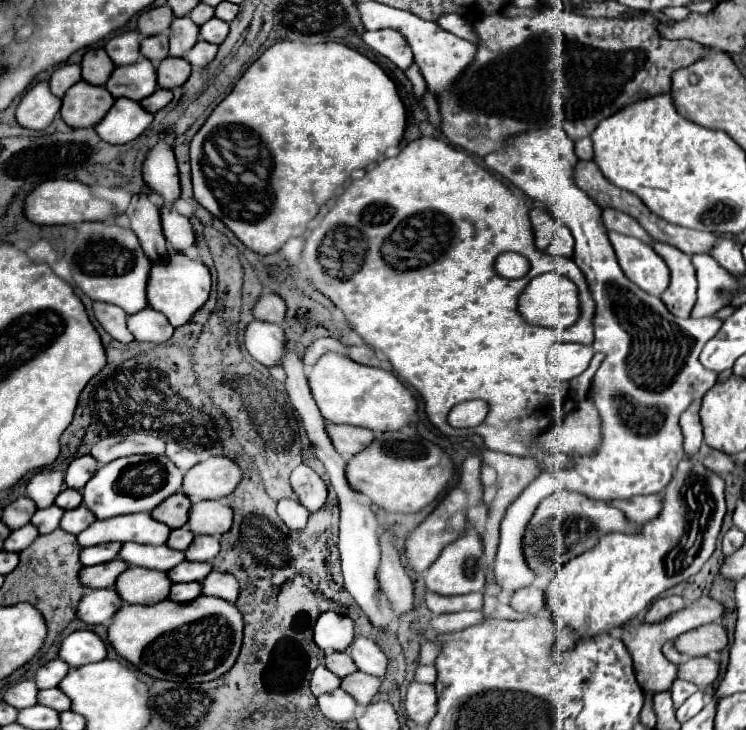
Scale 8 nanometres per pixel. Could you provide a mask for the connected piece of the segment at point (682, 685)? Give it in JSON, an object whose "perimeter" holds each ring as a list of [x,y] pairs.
{"perimeter":[[[676,680],[676,682],[672,684],[672,702],[674,702],[674,708],[680,708],[680,704],[682,704],[688,696],[692,696],[696,690],[698,690],[698,686],[694,686],[694,684],[690,684],[690,682],[684,682],[684,680]]]}

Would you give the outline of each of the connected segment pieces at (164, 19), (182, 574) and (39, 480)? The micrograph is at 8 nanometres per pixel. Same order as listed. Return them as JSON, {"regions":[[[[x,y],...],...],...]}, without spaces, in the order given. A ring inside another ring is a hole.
{"regions":[[[[160,6],[160,8],[152,8],[152,10],[146,10],[138,16],[138,30],[144,34],[144,36],[154,36],[154,34],[160,34],[164,32],[170,22],[172,22],[174,14],[168,6]]],[[[182,562],[168,572],[172,582],[202,582],[212,572],[208,562]]],[[[38,472],[28,482],[26,490],[38,508],[48,508],[64,488],[64,472]]]]}

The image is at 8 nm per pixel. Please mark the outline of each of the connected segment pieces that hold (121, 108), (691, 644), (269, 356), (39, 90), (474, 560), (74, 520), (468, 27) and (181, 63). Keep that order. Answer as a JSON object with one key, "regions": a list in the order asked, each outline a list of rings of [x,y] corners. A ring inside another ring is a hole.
{"regions":[[[[118,98],[104,120],[94,126],[98,136],[108,144],[126,144],[138,138],[152,122],[152,114],[144,112],[140,102]]],[[[720,622],[704,624],[690,632],[684,632],[674,640],[674,648],[688,656],[714,656],[728,644],[726,628]]],[[[254,320],[246,328],[244,344],[250,356],[268,368],[282,366],[284,352],[288,350],[288,338],[282,326],[260,322],[260,320]]],[[[42,80],[42,82],[34,84],[22,96],[22,100],[16,108],[16,120],[24,128],[42,130],[54,120],[54,116],[60,110],[60,104],[62,104],[62,100],[58,96],[54,96],[48,88],[48,82]]],[[[468,528],[468,532],[448,544],[442,554],[438,556],[436,564],[432,564],[426,572],[426,588],[430,592],[436,592],[440,596],[458,596],[458,594],[470,594],[470,592],[480,592],[486,584],[486,576],[484,576],[484,566],[480,562],[482,556],[482,542],[478,540],[478,536],[474,534],[472,528]]],[[[80,504],[76,510],[66,510],[64,512],[60,528],[70,532],[70,534],[80,534],[94,520],[96,520],[96,516],[92,516],[92,512],[88,512],[88,508],[84,508],[84,504]]],[[[458,14],[442,16],[442,18],[438,20],[438,24],[440,24],[440,28],[456,34],[458,38],[466,38],[466,40],[470,40],[472,44],[478,44],[478,36],[476,36],[472,24],[468,24],[468,22],[466,22],[464,18],[460,18]]],[[[168,56],[158,66],[158,86],[160,88],[176,88],[182,86],[190,76],[190,64],[184,58]]]]}

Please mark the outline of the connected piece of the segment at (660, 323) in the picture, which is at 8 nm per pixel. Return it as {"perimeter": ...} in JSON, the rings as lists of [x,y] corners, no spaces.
{"perimeter":[[[558,126],[546,128],[546,130],[532,130],[532,132],[520,134],[518,138],[510,138],[508,146],[502,152],[488,154],[484,158],[488,168],[508,178],[514,186],[524,190],[530,198],[546,202],[552,214],[572,230],[572,236],[576,240],[574,262],[584,272],[584,278],[592,288],[592,300],[596,300],[596,316],[592,320],[594,348],[606,354],[602,360],[602,366],[592,378],[592,390],[588,394],[588,400],[596,406],[600,416],[598,450],[588,456],[570,454],[568,456],[572,462],[570,468],[542,472],[522,492],[522,494],[534,494],[538,502],[556,490],[580,492],[584,496],[590,496],[592,500],[614,500],[614,498],[630,498],[638,494],[658,494],[672,478],[672,472],[678,460],[684,456],[684,446],[682,446],[684,436],[678,424],[680,414],[692,404],[692,400],[702,398],[716,384],[716,378],[718,378],[718,372],[704,368],[698,356],[704,344],[714,336],[714,332],[722,328],[722,320],[716,316],[686,318],[686,320],[676,318],[668,312],[668,308],[660,298],[646,294],[624,276],[622,268],[618,266],[614,248],[608,240],[606,228],[602,224],[600,206],[596,206],[596,202],[588,198],[588,194],[584,194],[572,182],[572,168],[576,160],[578,158],[574,154],[574,142]]]}

